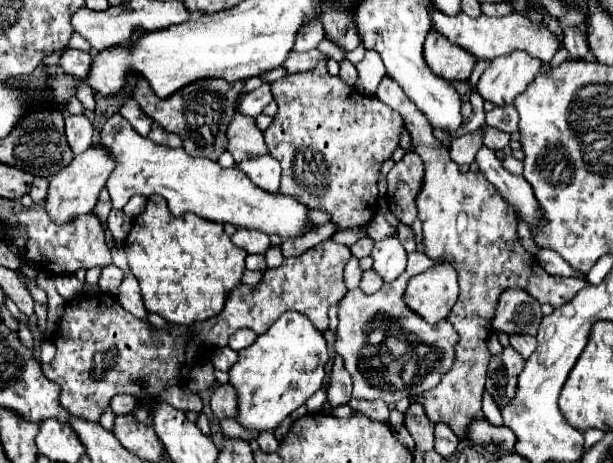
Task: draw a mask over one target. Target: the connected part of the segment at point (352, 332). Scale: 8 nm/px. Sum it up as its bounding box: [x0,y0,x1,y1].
[335,252,459,404]

